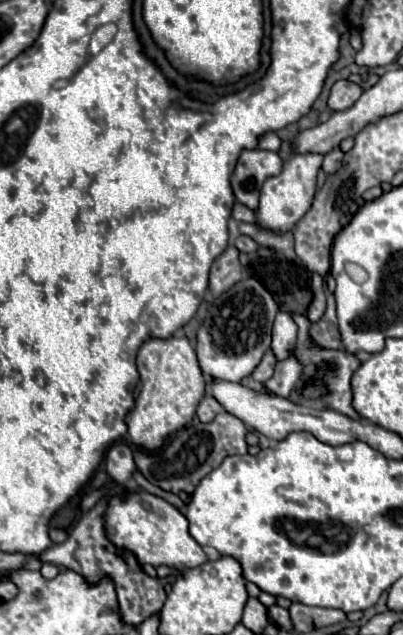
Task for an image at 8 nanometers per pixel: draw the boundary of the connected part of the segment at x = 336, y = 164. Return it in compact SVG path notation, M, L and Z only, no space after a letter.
M334 147L330 153L324 155L322 169L326 171L326 175L330 175L330 173L334 173L334 171L340 169L340 165L342 165L342 155L344 155L344 153L342 153L340 147Z

